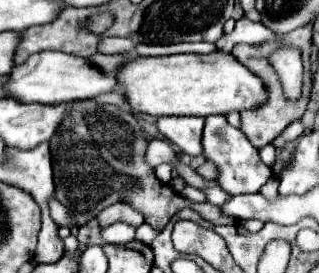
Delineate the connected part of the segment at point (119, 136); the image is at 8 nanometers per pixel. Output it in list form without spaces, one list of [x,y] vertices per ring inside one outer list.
[[[91,101],[73,103],[71,113],[65,117],[51,139],[51,157],[55,197],[71,211],[77,225],[85,225],[93,219],[93,215],[121,201],[141,211],[145,223],[157,229],[163,229],[167,221],[183,207],[195,209],[213,225],[235,223],[235,219],[225,215],[221,207],[193,203],[187,197],[175,193],[169,185],[165,187],[155,177],[155,169],[145,161],[147,145],[149,141],[145,139],[141,125],[137,123],[133,113],[123,111],[115,105],[97,105]]]

